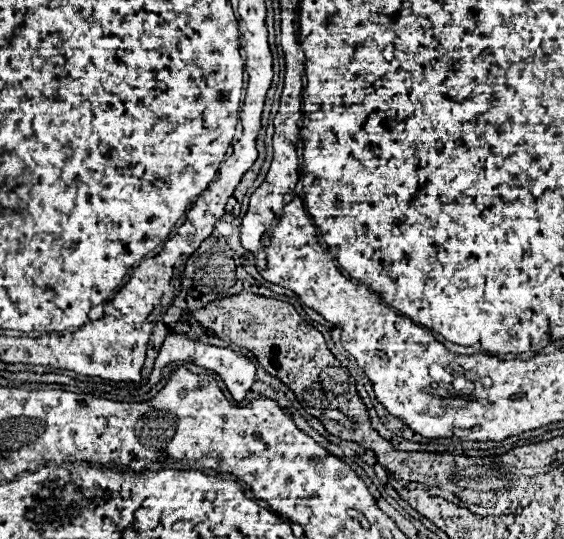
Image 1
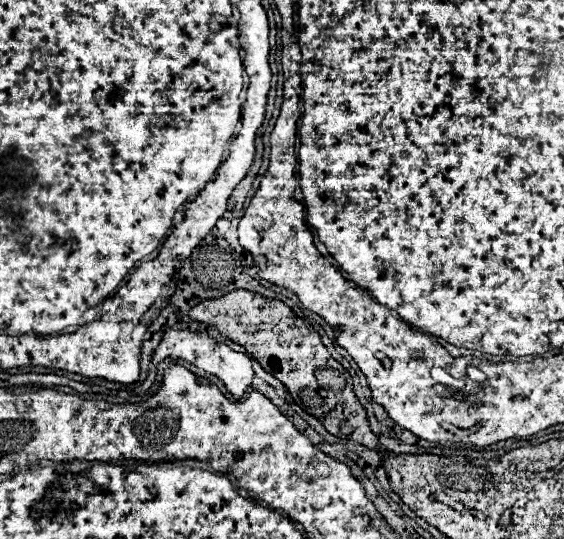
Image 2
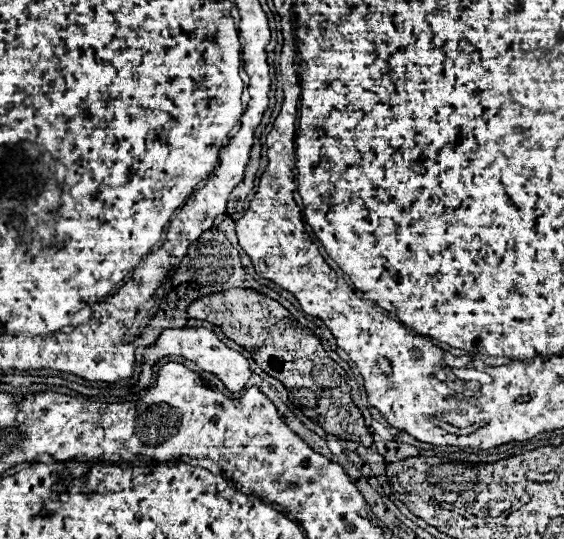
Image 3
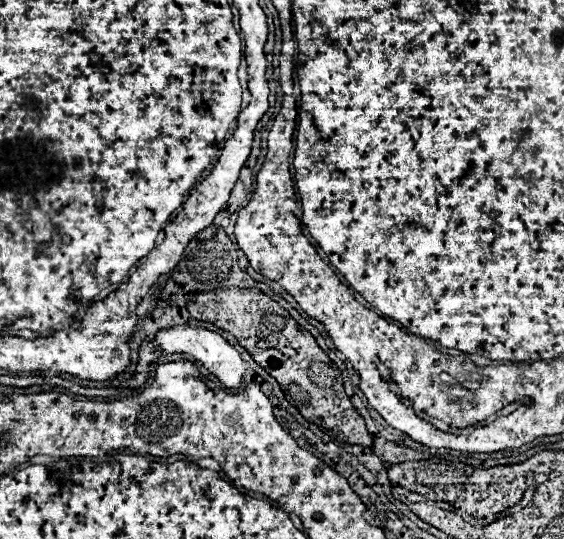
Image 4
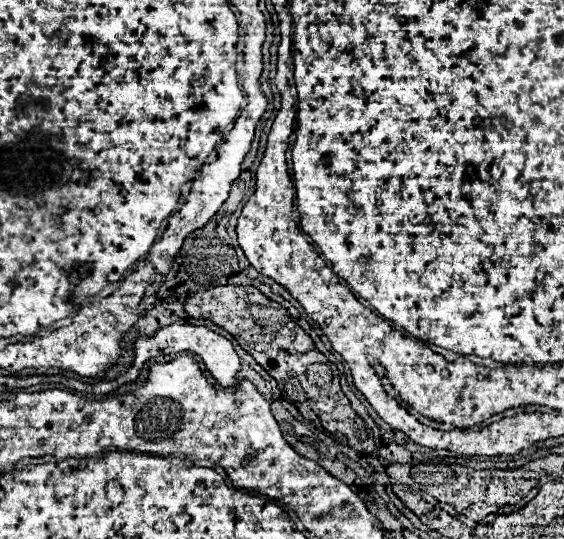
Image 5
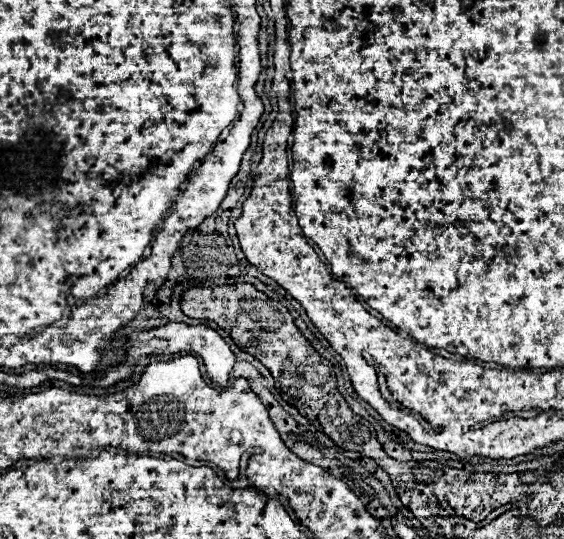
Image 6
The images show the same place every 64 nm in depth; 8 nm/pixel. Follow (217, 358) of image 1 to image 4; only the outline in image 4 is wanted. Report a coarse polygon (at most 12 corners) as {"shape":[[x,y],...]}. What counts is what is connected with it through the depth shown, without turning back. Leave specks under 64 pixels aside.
{"shape":[[172,326],[140,346],[123,387],[147,384],[160,356],[190,354],[226,388],[242,386],[244,360],[206,328]]}

